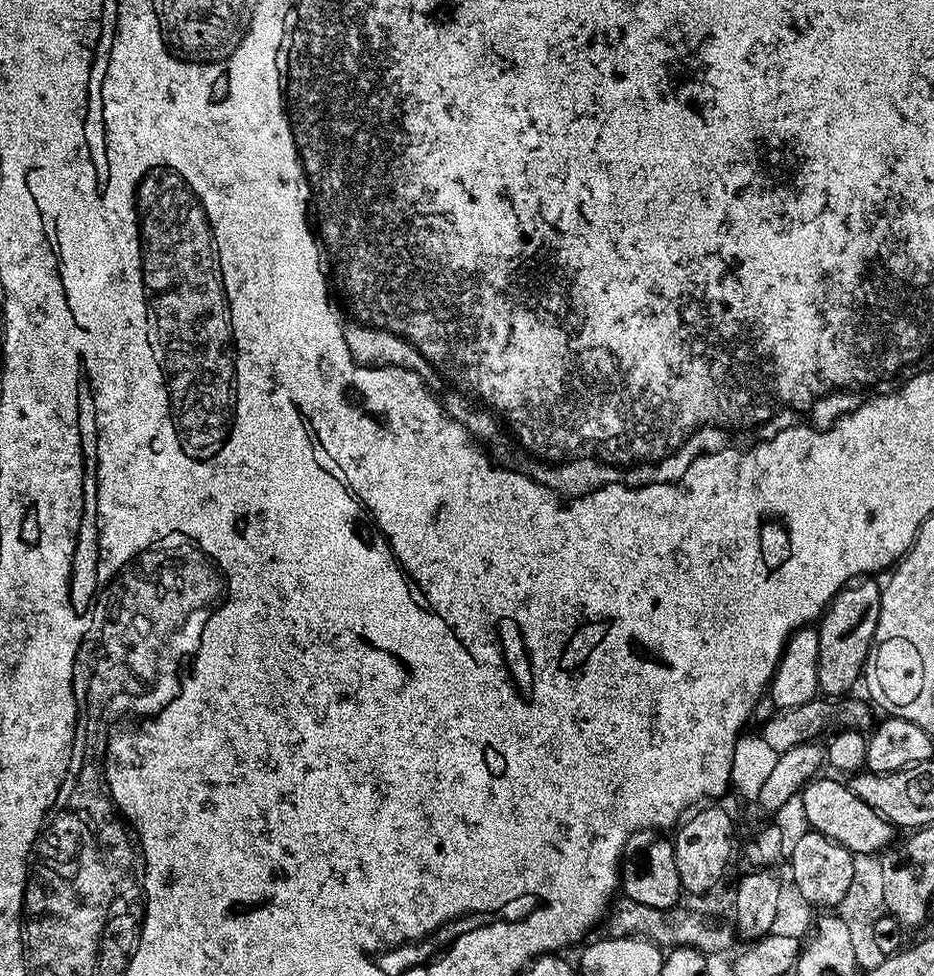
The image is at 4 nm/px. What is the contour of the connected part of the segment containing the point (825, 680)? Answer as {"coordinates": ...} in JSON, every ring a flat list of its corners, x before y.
{"coordinates":[[862,578,844,588,818,621,818,682,823,695,844,696,855,684,861,683,880,613,882,588,874,581]]}

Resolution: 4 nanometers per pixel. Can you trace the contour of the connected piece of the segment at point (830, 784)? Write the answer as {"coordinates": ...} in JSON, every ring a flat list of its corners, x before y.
{"coordinates":[[813,779,802,789,804,816,808,819,807,827,820,832,834,843,842,845,849,852,860,858,868,858,871,852,880,852,892,840,893,825,878,812,856,797,847,783,836,780]]}

